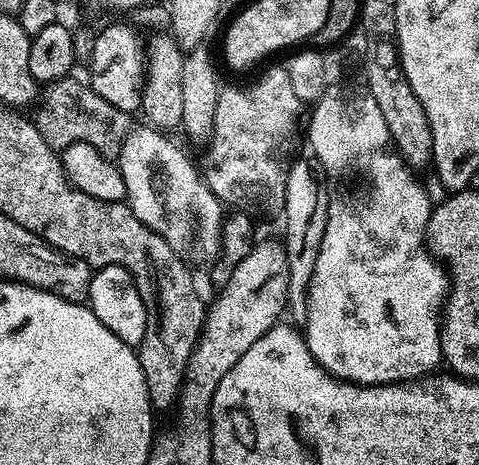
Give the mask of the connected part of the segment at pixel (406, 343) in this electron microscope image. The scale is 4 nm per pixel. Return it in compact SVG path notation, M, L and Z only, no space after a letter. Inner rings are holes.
M343 84L331 85L320 99L318 99L311 107L312 119L308 122L308 142L312 145L312 150L316 153L315 161L318 163L319 169L322 171L322 181L326 187L326 193L328 196L328 211L326 212L326 232L322 232L322 244L318 248L318 264L314 264L314 276L310 280L310 288L308 289L308 320L303 323L302 330L306 335L306 341L310 352L314 356L314 360L318 363L322 369L327 370L332 377L339 379L344 383L351 383L357 386L390 386L393 384L407 384L423 378L429 377L433 373L432 370L437 365L441 365L442 359L440 356L440 324L442 321L442 315L444 313L444 305L448 300L450 293L450 275L443 265L437 259L432 257L431 250L426 245L426 228L428 227L428 221L432 215L432 207L434 205L434 198L428 195L428 190L415 178L413 167L409 166L400 154L396 150L396 147L392 145L392 137L390 132L386 128L386 120L382 117L382 112L378 109L378 104L374 100L374 96L370 96L367 89L359 88L360 90L347 90Z

